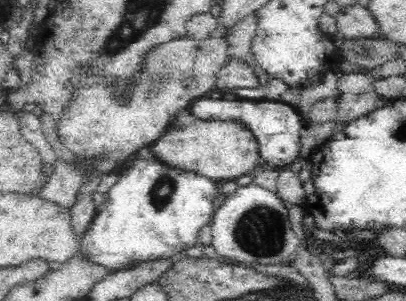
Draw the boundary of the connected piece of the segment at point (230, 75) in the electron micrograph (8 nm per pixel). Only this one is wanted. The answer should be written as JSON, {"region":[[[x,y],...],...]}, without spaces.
{"region":[[[228,57],[226,64],[216,73],[217,90],[258,86],[261,87],[260,77],[245,60]]]}

